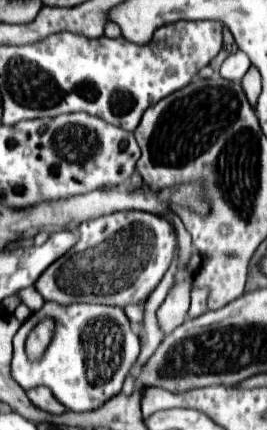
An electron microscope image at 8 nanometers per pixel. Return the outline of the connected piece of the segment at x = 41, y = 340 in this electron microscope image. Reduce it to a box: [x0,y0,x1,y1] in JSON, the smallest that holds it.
[26,319,54,357]

